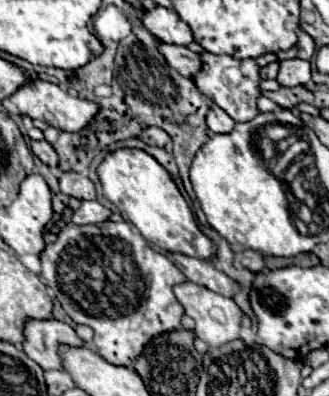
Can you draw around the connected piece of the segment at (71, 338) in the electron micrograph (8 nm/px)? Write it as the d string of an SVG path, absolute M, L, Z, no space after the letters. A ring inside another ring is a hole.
M27 319L23 333L25 333L23 351L45 371L47 369L63 371L61 359L57 355L59 343L83 345L83 341L71 327L57 319Z

